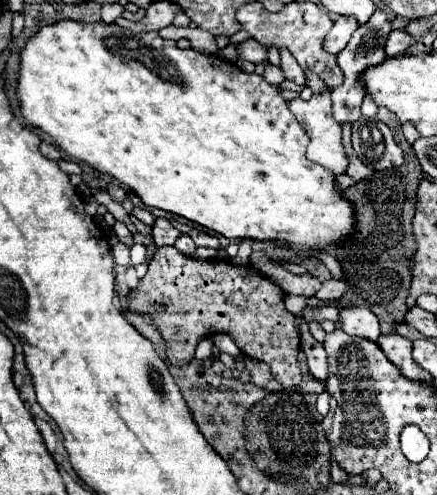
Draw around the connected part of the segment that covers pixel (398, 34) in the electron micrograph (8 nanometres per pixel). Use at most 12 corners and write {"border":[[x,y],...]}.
{"border":[[405,29],[391,31],[385,55],[399,55],[413,45]]}

